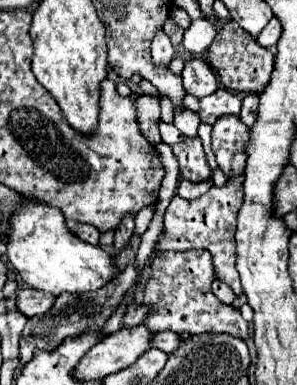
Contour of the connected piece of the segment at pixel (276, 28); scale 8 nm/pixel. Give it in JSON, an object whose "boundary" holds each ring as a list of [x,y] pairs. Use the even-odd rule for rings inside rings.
{"boundary":[[[273,16],[271,22],[259,32],[259,36],[257,36],[257,44],[263,46],[263,48],[269,48],[269,46],[277,44],[279,36],[281,36],[281,24],[279,24],[279,20]]]}

